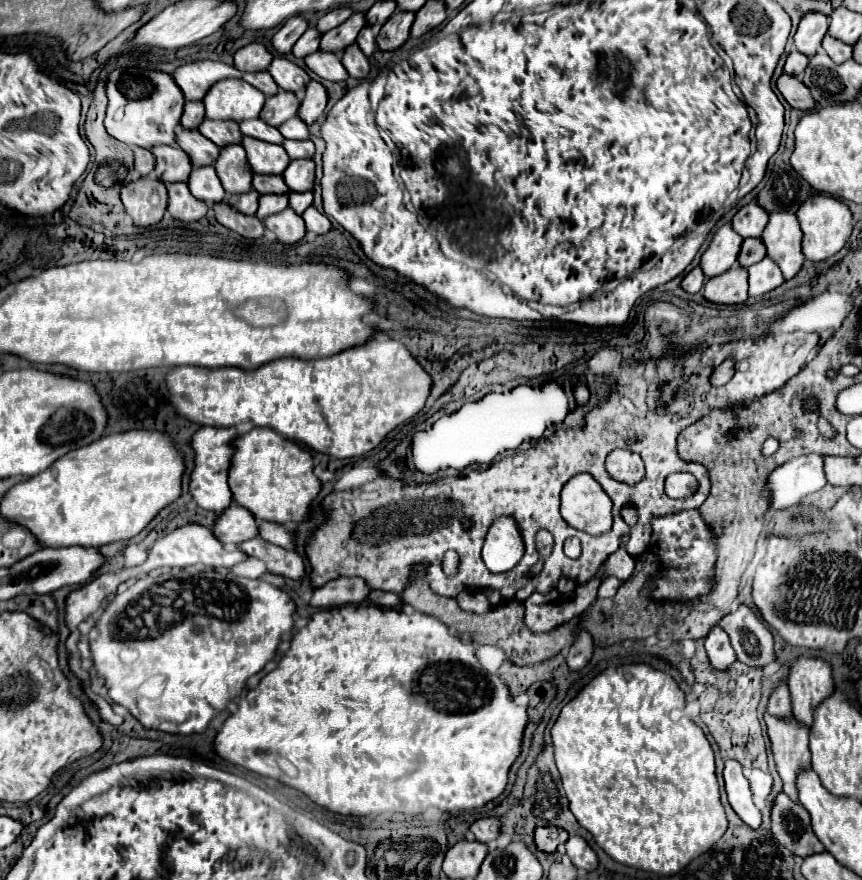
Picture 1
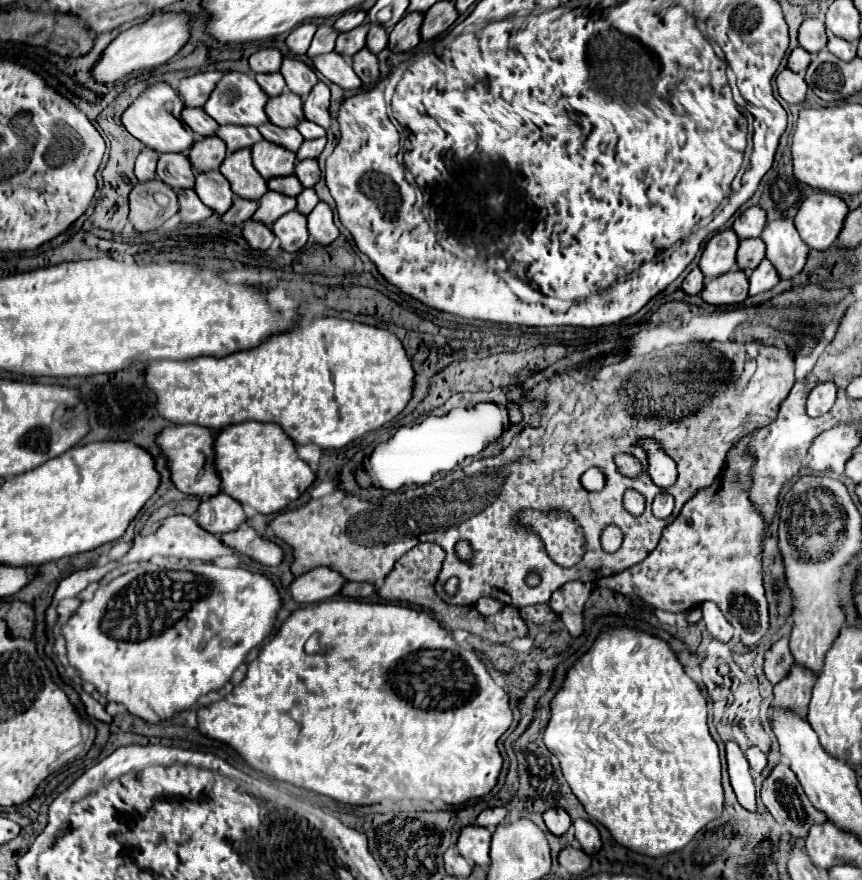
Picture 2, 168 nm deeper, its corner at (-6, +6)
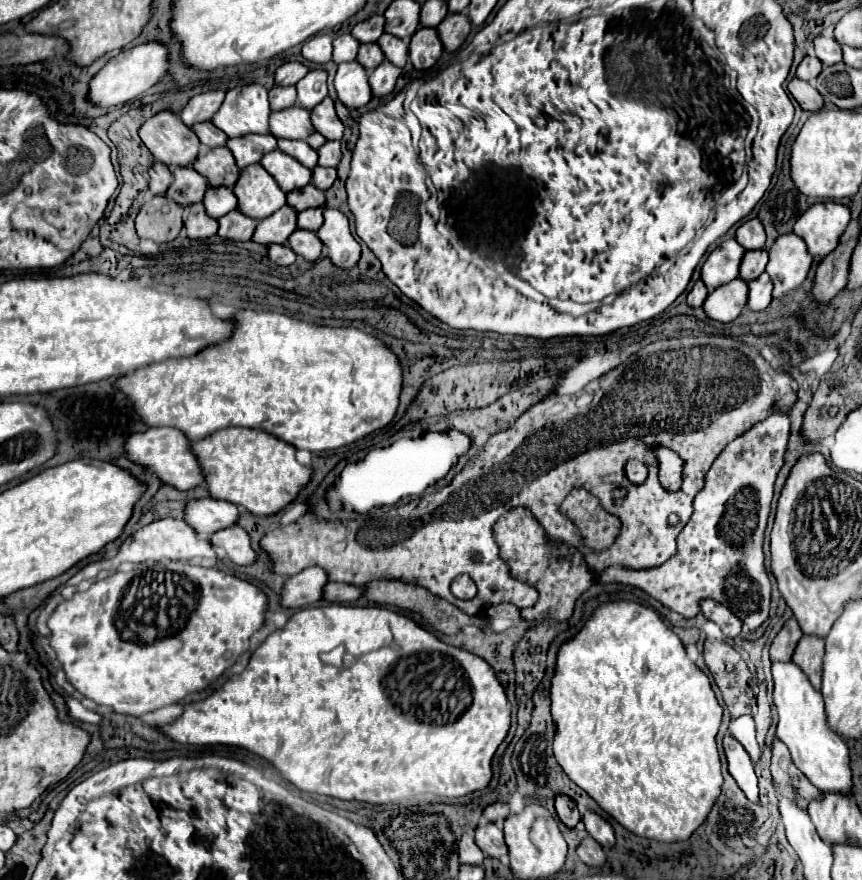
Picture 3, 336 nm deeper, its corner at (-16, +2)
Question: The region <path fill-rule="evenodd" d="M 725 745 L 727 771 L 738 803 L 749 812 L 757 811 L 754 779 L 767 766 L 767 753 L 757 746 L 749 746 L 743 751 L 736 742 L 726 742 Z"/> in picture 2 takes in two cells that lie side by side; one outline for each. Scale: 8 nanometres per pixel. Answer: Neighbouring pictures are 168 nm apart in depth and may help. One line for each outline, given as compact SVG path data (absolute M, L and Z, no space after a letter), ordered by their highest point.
M726 742L725 745L727 771L738 803L749 812L757 811L755 783L745 751L736 742Z
M749 746L745 751L745 756L749 762L749 767L753 779L759 777L767 766L767 753L762 752L757 746Z

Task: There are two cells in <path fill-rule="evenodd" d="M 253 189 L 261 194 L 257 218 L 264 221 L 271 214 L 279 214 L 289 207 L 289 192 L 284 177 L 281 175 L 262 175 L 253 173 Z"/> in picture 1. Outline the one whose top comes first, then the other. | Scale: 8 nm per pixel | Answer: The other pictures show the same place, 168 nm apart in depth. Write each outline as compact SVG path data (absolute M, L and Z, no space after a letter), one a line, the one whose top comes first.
M253 173L253 189L261 195L284 194L291 192L281 175L262 175Z
M289 193L264 194L259 197L259 207L256 212L257 218L264 221L271 214L279 214L289 207Z

